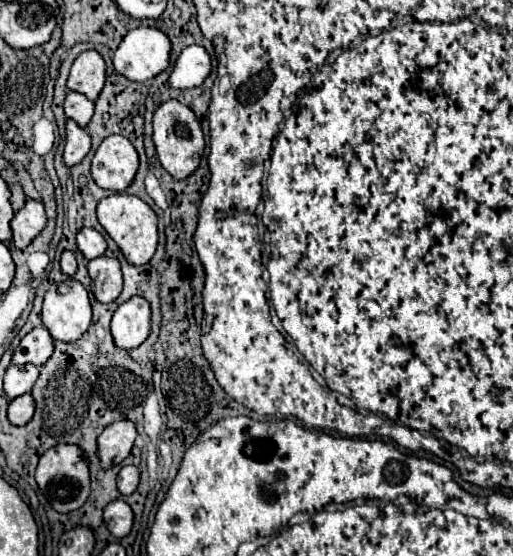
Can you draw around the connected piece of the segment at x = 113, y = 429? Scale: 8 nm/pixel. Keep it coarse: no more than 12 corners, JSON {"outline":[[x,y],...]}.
{"outline":[[119,419],[97,441],[107,469],[131,453],[137,425]]}

